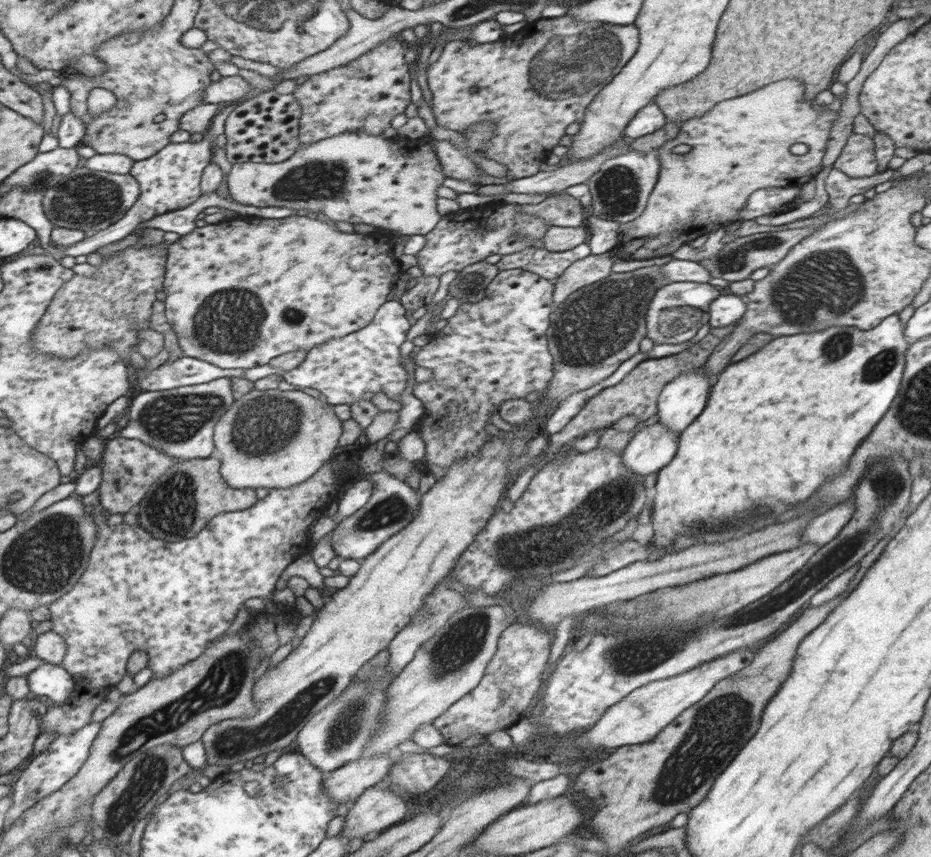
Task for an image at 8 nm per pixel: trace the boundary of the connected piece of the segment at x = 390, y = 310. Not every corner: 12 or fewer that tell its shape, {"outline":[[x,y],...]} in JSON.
{"outline":[[400,301],[282,374],[327,403],[399,401],[411,329]]}

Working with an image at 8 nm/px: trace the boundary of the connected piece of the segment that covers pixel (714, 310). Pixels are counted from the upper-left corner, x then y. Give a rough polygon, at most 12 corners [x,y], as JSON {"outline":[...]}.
{"outline":[[720,295],[709,306],[714,328],[741,320],[744,296]]}

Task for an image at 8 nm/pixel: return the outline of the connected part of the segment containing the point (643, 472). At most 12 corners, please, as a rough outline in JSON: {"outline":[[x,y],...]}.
{"outline":[[662,423],[636,432],[622,465],[646,477],[676,455],[680,435]]}

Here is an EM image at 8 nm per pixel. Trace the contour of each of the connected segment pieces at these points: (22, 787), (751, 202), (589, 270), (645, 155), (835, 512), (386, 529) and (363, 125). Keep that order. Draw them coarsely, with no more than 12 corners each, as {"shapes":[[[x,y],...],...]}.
{"shapes":[[[102,724],[58,735],[11,785],[16,814],[60,791]],[[802,187],[761,188],[748,198],[739,220],[791,207]],[[616,249],[573,262],[554,281],[554,307],[606,278]],[[659,150],[606,159],[586,181],[593,213],[626,223],[645,209]],[[854,499],[816,515],[802,530],[802,545],[822,547],[852,518]],[[394,430],[362,451],[358,475],[375,487],[335,526],[339,558],[370,556],[406,528],[421,501],[384,472],[384,446],[415,432]],[[395,34],[295,88],[300,145],[380,136],[411,102]]]}

